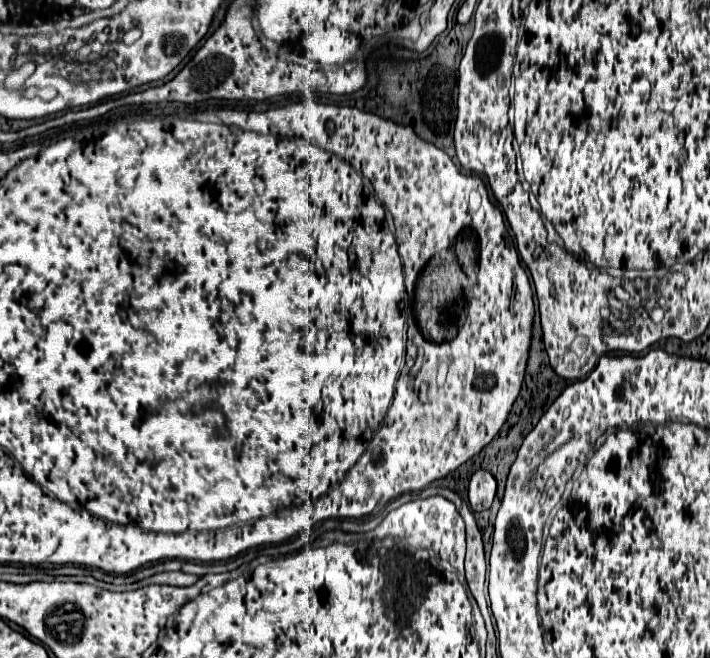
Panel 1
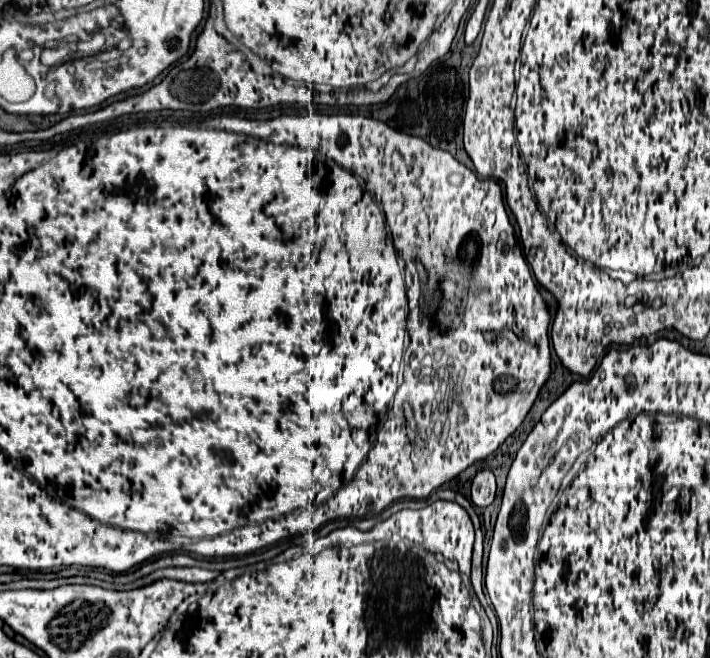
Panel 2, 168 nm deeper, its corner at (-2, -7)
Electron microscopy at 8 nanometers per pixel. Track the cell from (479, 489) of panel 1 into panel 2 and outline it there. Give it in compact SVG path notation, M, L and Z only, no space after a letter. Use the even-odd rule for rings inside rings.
M482 469L472 479L472 503L476 507L488 507L496 495L496 479L490 469Z

